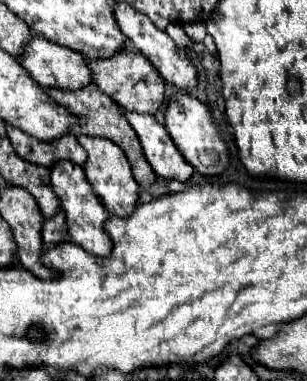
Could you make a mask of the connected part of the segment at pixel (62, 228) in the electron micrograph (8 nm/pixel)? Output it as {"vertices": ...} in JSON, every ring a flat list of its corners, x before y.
{"vertices":[[58,210,58,214,54,214,52,218,44,220,44,226,42,226,42,242,44,242,46,246,50,246,50,244,60,244,60,242,70,240,64,220,66,220,66,218,64,218,64,212,62,212,62,210]]}

